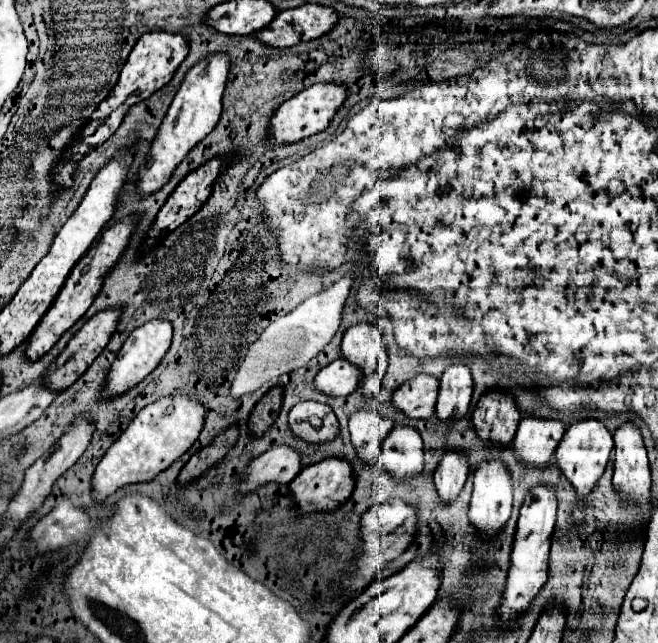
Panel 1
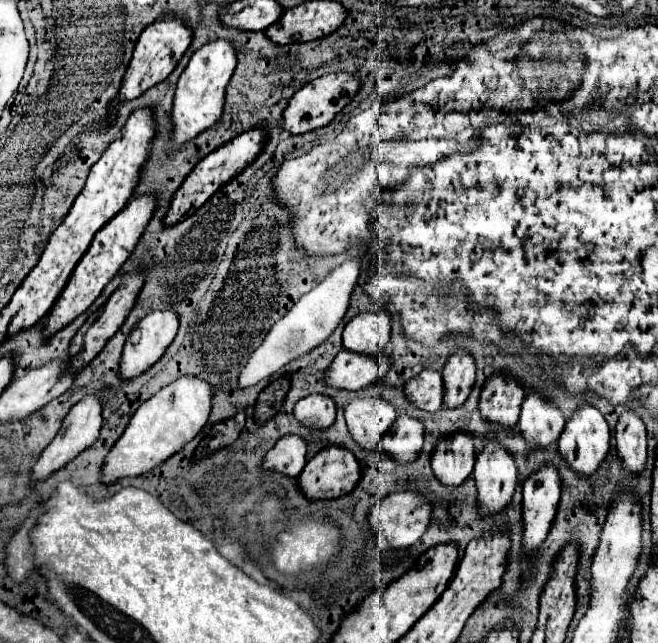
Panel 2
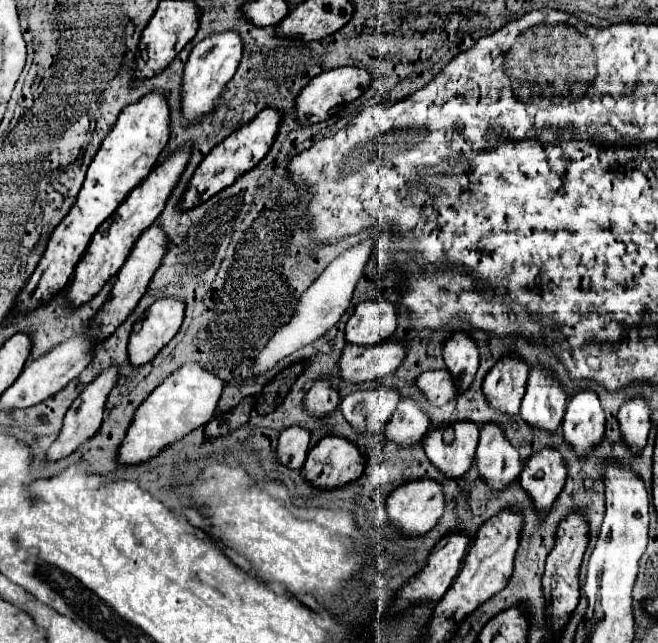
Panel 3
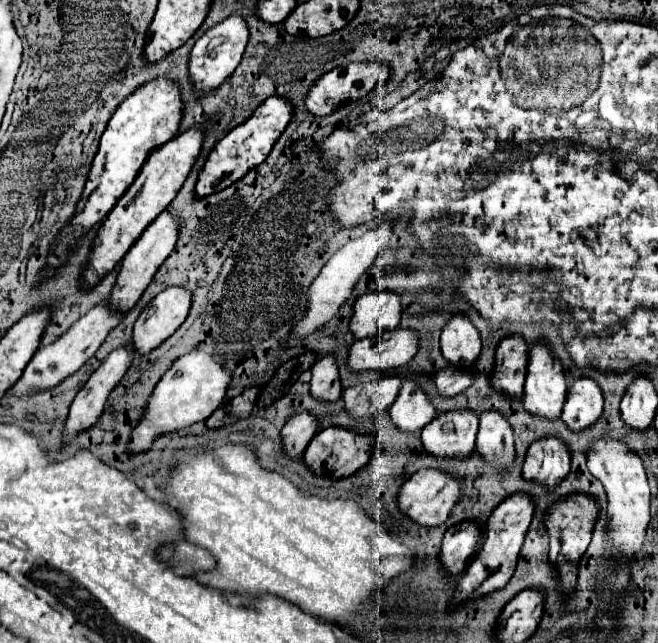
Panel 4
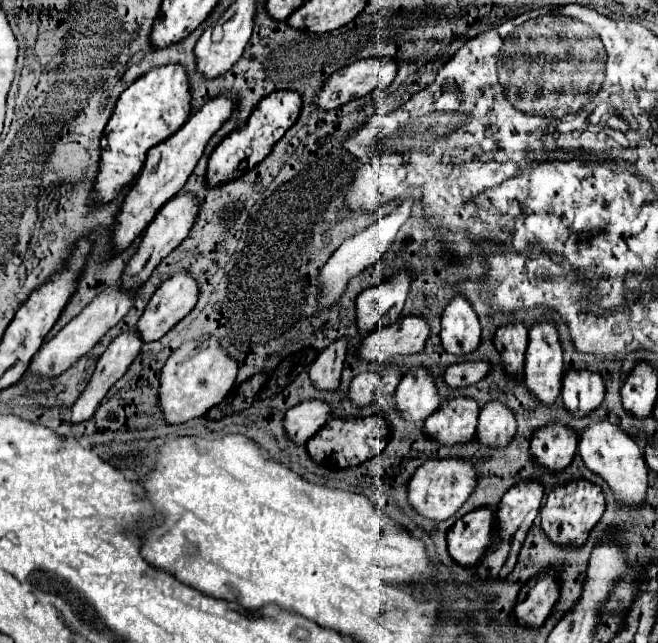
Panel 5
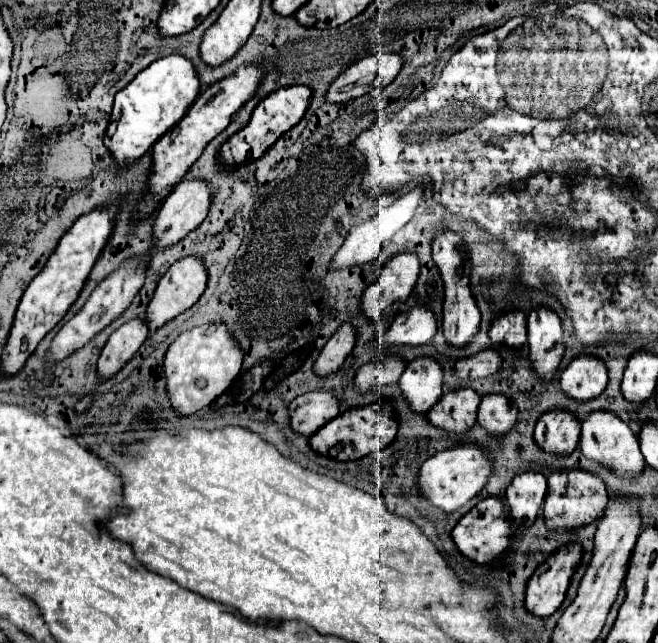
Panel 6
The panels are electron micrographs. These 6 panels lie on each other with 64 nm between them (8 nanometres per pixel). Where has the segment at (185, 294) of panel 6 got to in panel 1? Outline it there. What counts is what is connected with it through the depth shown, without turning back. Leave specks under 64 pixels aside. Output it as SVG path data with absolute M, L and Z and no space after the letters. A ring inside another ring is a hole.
M156 318L156 320L148 320L142 326L138 326L130 338L124 342L120 354L116 356L116 362L112 364L112 370L108 374L108 384L104 388L104 398L114 396L114 394L122 394L126 390L130 390L132 386L136 386L140 380L144 380L164 358L166 350L172 344L172 334L174 334L174 326L172 322L164 320L164 318Z

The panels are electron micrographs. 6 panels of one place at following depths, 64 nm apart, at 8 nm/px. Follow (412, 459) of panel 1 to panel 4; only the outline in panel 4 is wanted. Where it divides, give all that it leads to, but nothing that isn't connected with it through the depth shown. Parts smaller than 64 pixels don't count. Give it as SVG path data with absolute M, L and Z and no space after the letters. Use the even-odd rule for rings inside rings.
M404 380L396 402L390 408L390 418L396 426L408 432L420 430L436 416L436 408L430 400L430 394L414 386L414 380Z

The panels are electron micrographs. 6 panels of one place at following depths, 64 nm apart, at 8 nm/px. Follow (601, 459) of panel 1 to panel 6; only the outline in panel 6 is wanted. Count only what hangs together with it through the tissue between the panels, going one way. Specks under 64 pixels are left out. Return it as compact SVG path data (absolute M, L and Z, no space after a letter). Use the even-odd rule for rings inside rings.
M588 354L576 356L560 376L560 386L566 392L566 396L578 402L598 398L606 388L606 382L608 382L606 364L600 358Z

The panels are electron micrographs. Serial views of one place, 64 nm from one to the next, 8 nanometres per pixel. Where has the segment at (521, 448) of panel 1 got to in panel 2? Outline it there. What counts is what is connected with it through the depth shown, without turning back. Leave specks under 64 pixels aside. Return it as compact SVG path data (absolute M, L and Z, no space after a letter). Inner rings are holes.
M530 392L520 412L520 434L530 446L550 446L564 430L564 416L560 408L548 402L540 392Z

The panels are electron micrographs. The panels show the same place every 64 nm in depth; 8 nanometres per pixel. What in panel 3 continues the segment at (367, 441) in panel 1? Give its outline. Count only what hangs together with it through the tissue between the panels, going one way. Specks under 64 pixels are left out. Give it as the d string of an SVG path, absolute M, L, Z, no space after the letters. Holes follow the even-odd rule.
M380 384L378 388L356 390L348 394L340 402L340 410L354 428L378 434L392 416L398 400L398 386Z

